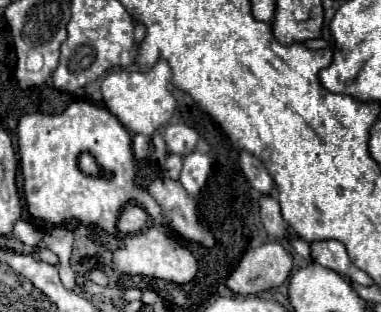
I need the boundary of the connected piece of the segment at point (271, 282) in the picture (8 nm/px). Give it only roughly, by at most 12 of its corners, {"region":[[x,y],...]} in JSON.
{"region":[[278,243],[248,251],[228,289],[256,295],[280,287],[292,255]]}

